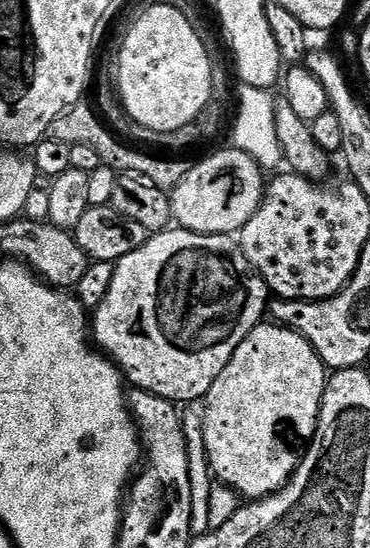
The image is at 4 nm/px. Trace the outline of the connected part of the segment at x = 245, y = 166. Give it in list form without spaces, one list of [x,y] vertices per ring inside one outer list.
[[[228,150],[217,151],[202,163],[194,162],[187,177],[173,188],[173,219],[178,228],[194,231],[196,235],[233,235],[240,232],[261,207],[267,186],[262,167],[247,152]]]

